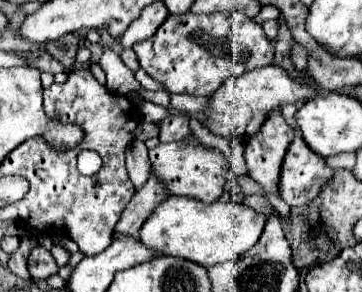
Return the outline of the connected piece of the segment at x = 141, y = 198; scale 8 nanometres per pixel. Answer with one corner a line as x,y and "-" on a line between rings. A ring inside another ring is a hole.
149,178
145,182
145,186
141,190
135,192
133,200
125,206
121,220
115,226
115,234
123,234
123,236
139,236
139,228
143,226
143,222
147,220
147,216
151,214
151,210
165,200
167,194
163,194
163,186
159,186
159,182
155,182
155,178

